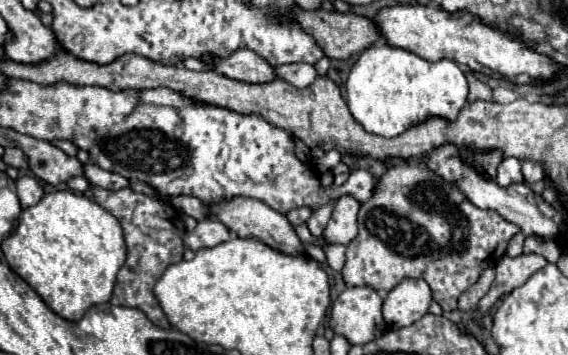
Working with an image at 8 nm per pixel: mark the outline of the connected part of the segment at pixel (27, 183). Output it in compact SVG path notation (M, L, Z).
M23 175L17 179L17 197L21 207L27 209L31 205L37 205L37 201L43 197L43 187L35 177Z

